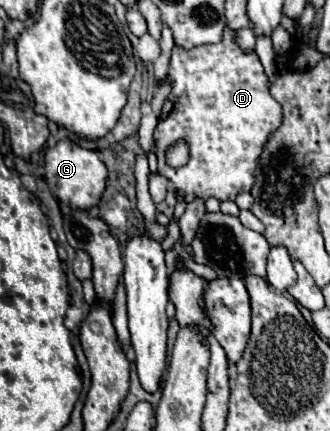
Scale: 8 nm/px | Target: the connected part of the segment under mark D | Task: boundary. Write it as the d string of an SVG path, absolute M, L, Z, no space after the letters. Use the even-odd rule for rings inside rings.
M224 28L224 38L218 44L198 46L192 50L182 50L174 46L170 70L166 82L174 82L168 100L172 102L170 110L162 110L158 126L154 130L156 138L156 154L158 154L158 172L166 176L176 190L180 190L190 202L192 198L218 198L218 200L234 200L238 192L248 192L254 184L254 170L260 160L260 152L264 150L264 140L268 140L268 132L276 132L280 126L280 104L268 92L268 78L256 54L244 54L234 42L234 30ZM176 140L184 140L190 150L190 158L184 166L172 168L166 164L166 150L176 144Z

